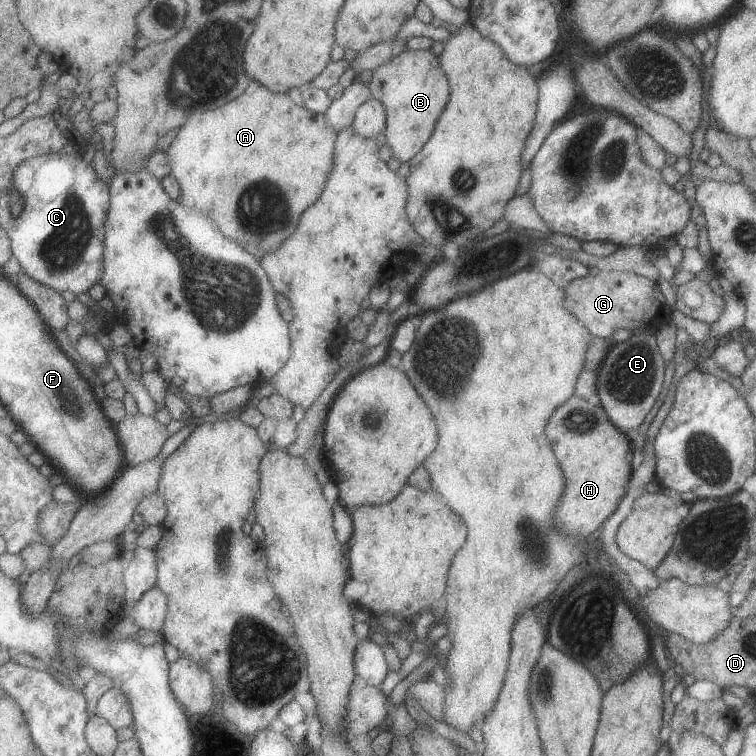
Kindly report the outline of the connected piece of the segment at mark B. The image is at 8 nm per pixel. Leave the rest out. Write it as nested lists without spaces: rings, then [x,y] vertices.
[[[408,49],[374,71],[371,81],[374,98],[385,102],[389,111],[386,128],[387,144],[395,158],[408,162],[424,149],[434,132],[434,126],[450,100],[448,78],[440,68],[439,56],[430,49]]]

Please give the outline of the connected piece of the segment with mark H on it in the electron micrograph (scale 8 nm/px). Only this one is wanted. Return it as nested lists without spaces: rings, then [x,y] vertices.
[[[568,398],[562,406],[552,414],[546,436],[552,444],[552,450],[560,462],[560,468],[566,476],[566,488],[558,502],[558,510],[554,510],[554,526],[562,534],[570,536],[590,536],[608,516],[610,516],[623,499],[628,488],[631,474],[635,467],[638,454],[633,454],[635,443],[621,431],[609,418],[603,406],[592,406],[582,398]]]

